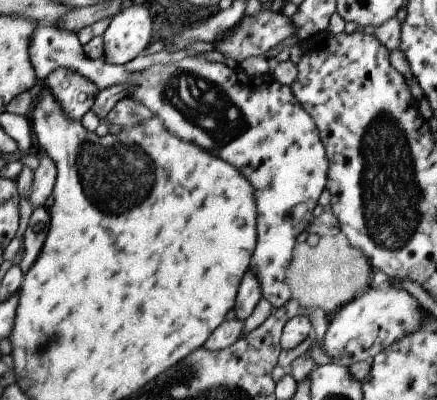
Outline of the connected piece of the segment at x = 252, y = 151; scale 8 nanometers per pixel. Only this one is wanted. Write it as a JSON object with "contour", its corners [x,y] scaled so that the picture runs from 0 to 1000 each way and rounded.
{"contour":[[[78,65],[64,138],[87,200],[101,203],[119,175],[151,170],[206,200],[227,225],[286,208],[295,218],[293,240],[318,253],[352,290],[364,293],[373,315],[394,338],[426,358],[449,363],[462,378],[476,378],[481,388],[517,403],[549,438],[558,438],[579,473],[588,528],[586,603],[565,678],[590,700],[597,743],[618,758],[622,773],[641,768],[664,748],[652,683],[677,593],[716,545],[714,523],[723,518],[728,488],[744,473],[748,393],[719,305],[680,258],[659,215],[641,213],[618,190],[570,195],[545,163],[526,170],[513,155],[469,153],[458,143],[430,143],[412,155],[384,160],[355,160],[327,178],[293,183],[281,165],[245,160],[233,148],[206,148],[192,133],[174,85],[133,65]]]}

